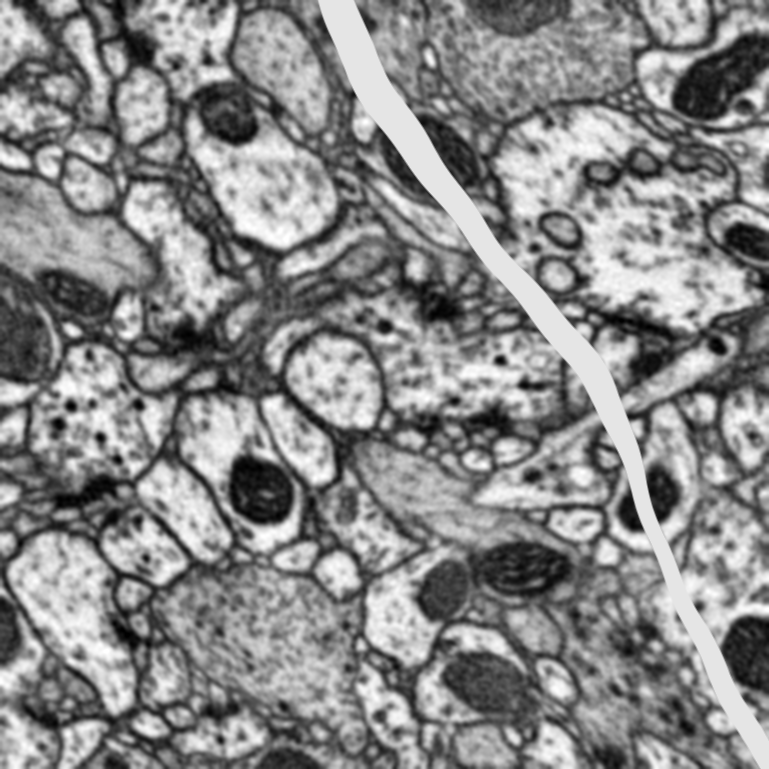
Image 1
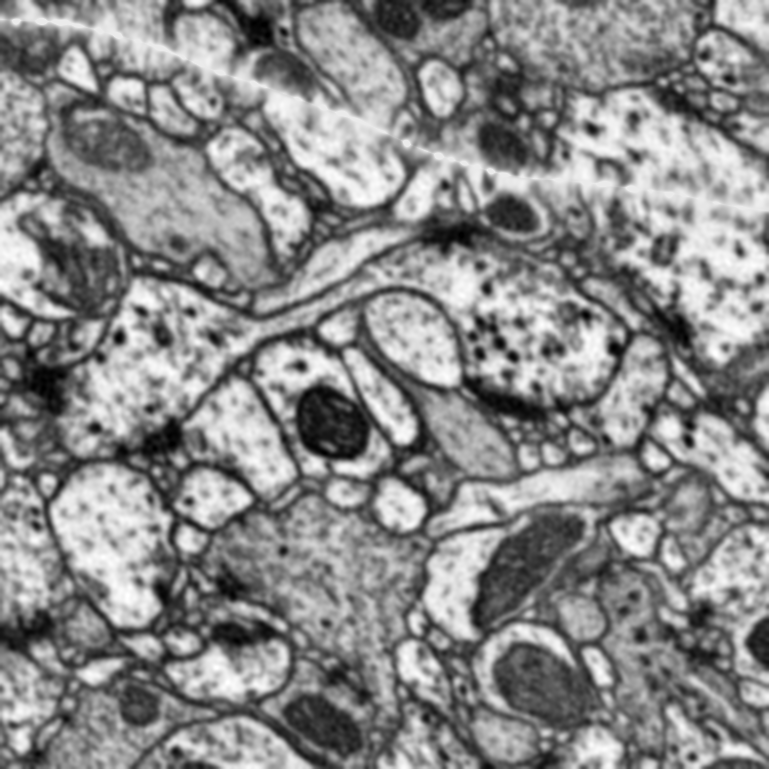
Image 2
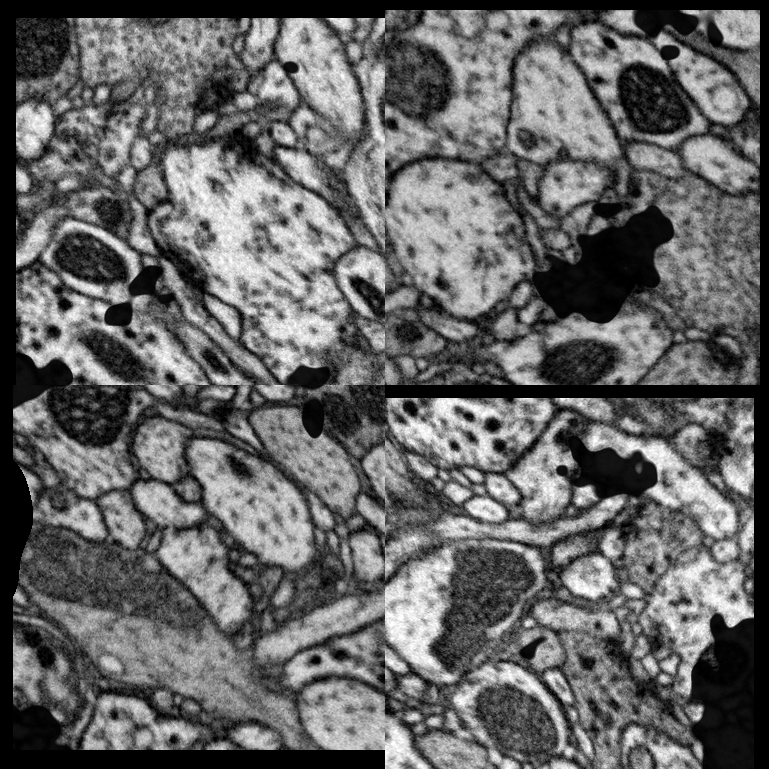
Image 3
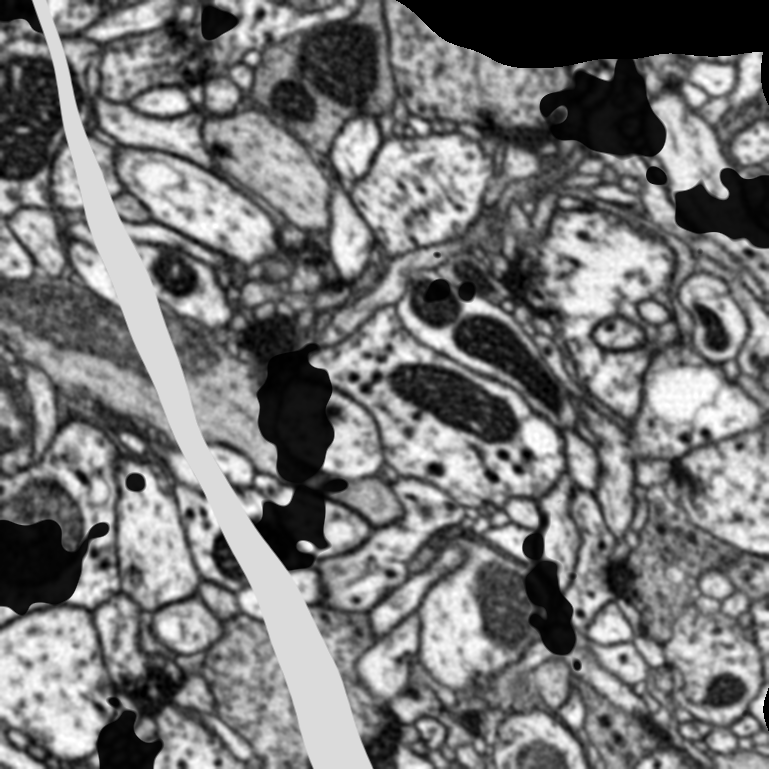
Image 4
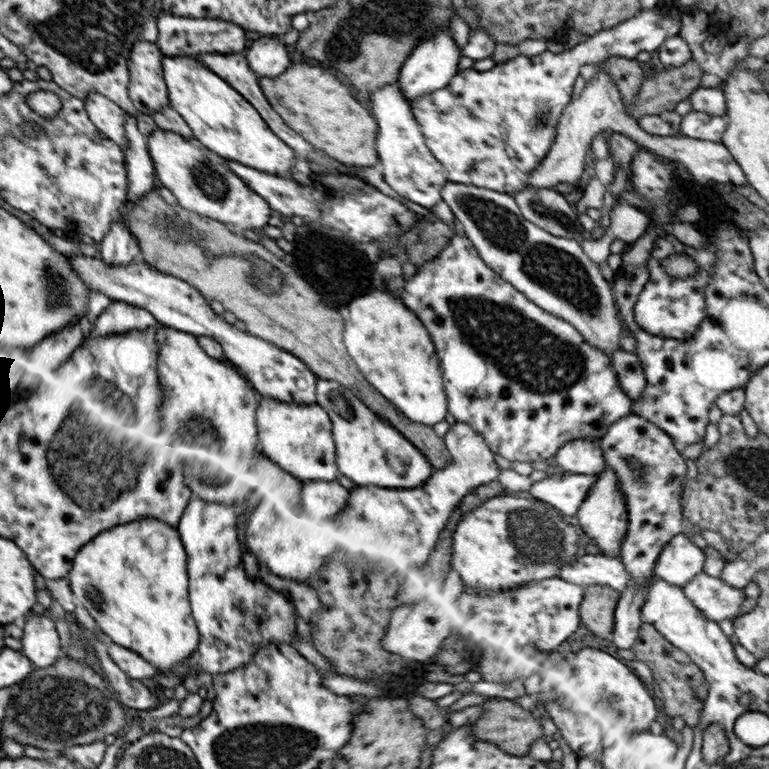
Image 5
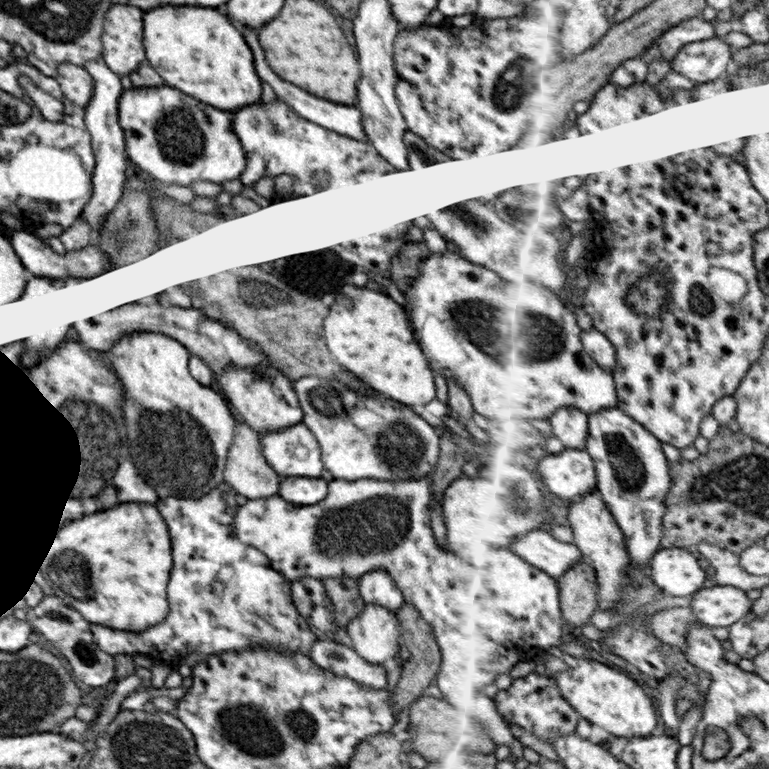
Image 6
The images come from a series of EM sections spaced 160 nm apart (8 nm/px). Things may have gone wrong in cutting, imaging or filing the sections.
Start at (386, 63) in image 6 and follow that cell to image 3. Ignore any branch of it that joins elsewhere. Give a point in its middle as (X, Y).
(371, 563)

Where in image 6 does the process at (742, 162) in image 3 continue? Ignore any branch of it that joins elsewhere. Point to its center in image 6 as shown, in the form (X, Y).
(301, 491)

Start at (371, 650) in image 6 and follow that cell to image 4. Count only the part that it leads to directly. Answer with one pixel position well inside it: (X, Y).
(386, 669)

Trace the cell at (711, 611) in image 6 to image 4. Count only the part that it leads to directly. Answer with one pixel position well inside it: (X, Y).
(626, 662)

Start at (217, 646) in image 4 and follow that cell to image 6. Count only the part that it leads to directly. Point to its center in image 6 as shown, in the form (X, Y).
(345, 600)

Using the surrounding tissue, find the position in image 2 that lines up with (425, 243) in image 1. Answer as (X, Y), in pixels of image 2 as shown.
(496, 207)

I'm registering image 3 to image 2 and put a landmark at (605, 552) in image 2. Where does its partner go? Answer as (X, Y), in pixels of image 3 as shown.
(549, 589)

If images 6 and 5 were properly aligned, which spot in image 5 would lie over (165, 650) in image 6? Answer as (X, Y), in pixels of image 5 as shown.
(184, 675)

